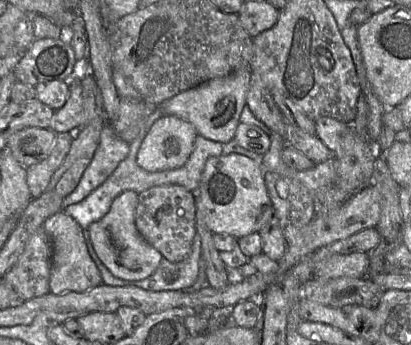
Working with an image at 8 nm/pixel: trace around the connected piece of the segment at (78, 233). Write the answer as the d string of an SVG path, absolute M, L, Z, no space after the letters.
M63 211L48 218L42 228L51 239L53 254L50 270L50 293L82 293L102 285L101 274L90 257L82 227Z

